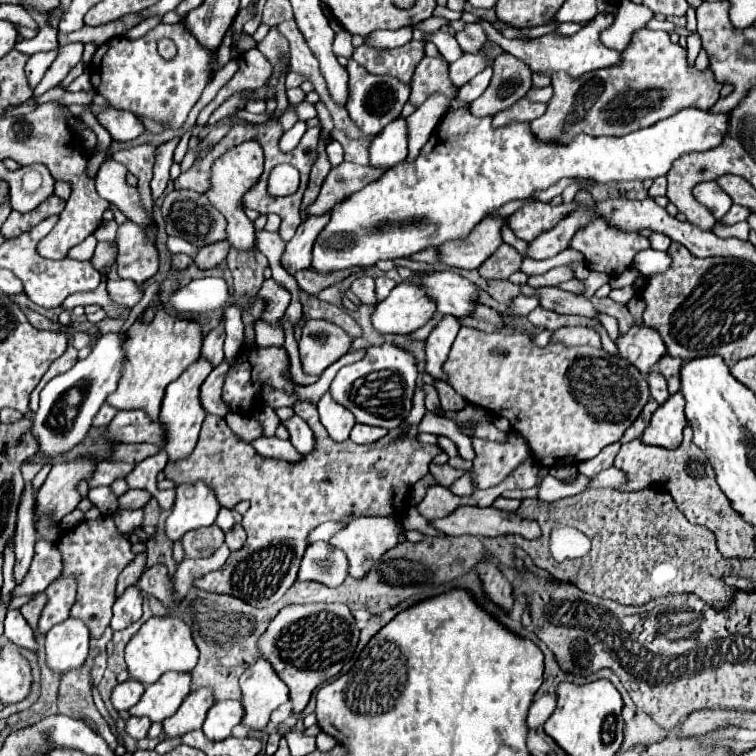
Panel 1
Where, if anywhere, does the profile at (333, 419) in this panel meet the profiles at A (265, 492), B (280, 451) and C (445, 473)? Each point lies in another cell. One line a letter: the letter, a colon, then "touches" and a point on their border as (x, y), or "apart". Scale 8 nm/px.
A: touches (325, 428)
B: apart
C: apart

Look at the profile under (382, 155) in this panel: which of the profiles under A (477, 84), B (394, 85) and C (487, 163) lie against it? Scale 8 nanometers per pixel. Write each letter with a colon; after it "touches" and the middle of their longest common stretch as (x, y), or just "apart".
A: apart
B: touches (385, 126)
C: touches (396, 164)

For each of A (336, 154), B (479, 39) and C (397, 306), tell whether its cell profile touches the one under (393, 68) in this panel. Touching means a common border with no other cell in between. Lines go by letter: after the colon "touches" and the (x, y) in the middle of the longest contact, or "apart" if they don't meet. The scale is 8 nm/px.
A: apart
B: apart
C: apart

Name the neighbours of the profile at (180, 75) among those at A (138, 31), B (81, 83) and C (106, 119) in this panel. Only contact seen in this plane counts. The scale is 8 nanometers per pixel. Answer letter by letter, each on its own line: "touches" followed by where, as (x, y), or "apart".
A: touches (144, 34)
B: touches (90, 80)
C: touches (121, 109)

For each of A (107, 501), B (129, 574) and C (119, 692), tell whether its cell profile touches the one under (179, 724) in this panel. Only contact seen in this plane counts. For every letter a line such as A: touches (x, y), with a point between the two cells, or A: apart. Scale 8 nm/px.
A: apart
B: apart
C: apart

